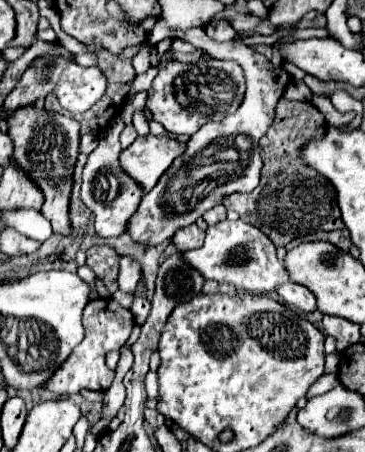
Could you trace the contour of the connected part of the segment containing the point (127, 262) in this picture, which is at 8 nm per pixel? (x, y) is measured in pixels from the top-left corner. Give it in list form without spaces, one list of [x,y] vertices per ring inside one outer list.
[[[121,256],[121,266],[119,266],[119,290],[127,292],[127,294],[135,294],[137,284],[139,284],[139,276],[141,276],[141,268],[135,260],[131,260],[129,256]]]

